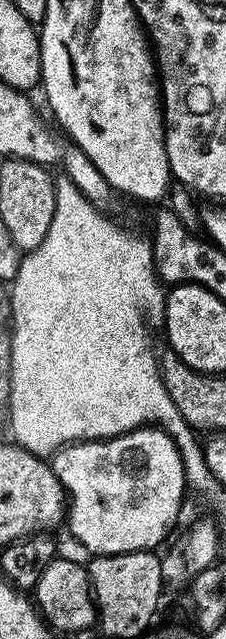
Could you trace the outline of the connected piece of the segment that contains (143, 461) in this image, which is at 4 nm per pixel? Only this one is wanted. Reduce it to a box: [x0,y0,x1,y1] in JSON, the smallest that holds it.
[53,426,187,556]

